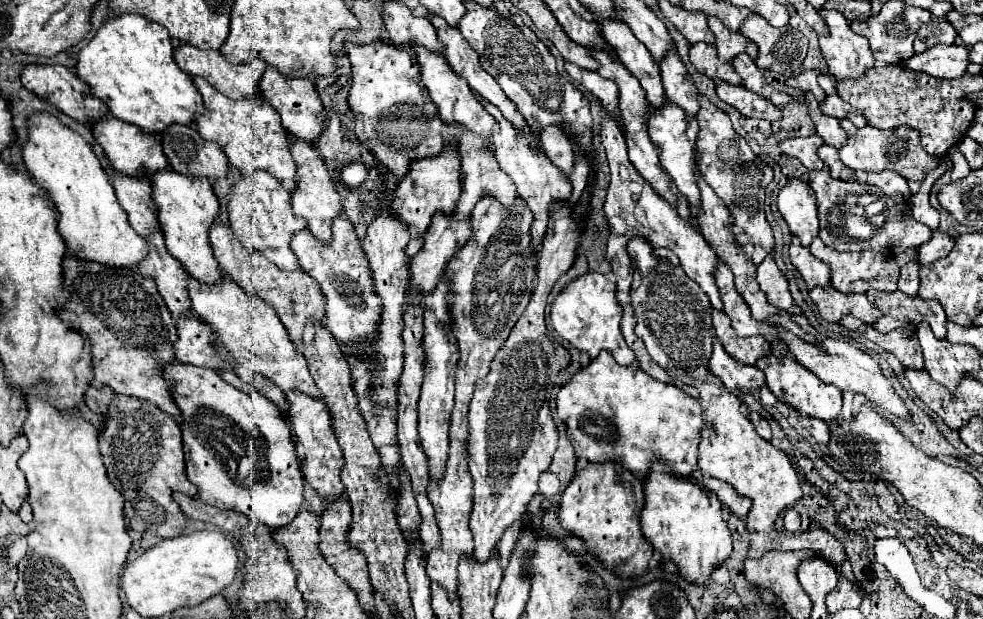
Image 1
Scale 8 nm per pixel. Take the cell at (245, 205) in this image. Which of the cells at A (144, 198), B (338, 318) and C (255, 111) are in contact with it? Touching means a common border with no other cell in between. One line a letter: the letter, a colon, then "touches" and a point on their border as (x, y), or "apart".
A: apart
B: touches (294, 251)
C: touches (271, 175)

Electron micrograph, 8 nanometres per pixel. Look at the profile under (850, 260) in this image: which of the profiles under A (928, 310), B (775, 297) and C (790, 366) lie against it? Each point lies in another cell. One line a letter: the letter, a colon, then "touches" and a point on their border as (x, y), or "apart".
A: touches (881, 291)
B: apart
C: apart

